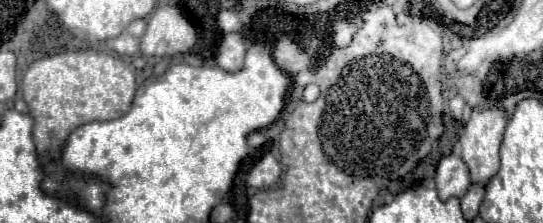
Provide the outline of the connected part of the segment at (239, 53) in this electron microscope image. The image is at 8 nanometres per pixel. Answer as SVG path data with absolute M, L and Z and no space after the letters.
M227 33L219 45L217 63L225 71L239 71L245 61L245 41L239 33Z

